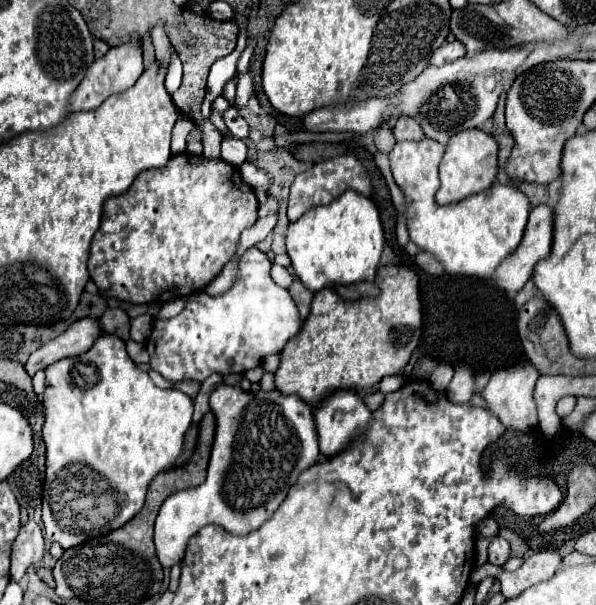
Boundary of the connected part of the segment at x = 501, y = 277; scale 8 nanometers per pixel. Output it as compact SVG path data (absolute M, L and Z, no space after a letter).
M537 205L529 213L529 223L525 237L515 249L515 255L509 255L497 269L495 281L507 291L519 291L531 279L533 269L539 261L547 259L553 243L553 217L555 209L551 205Z

